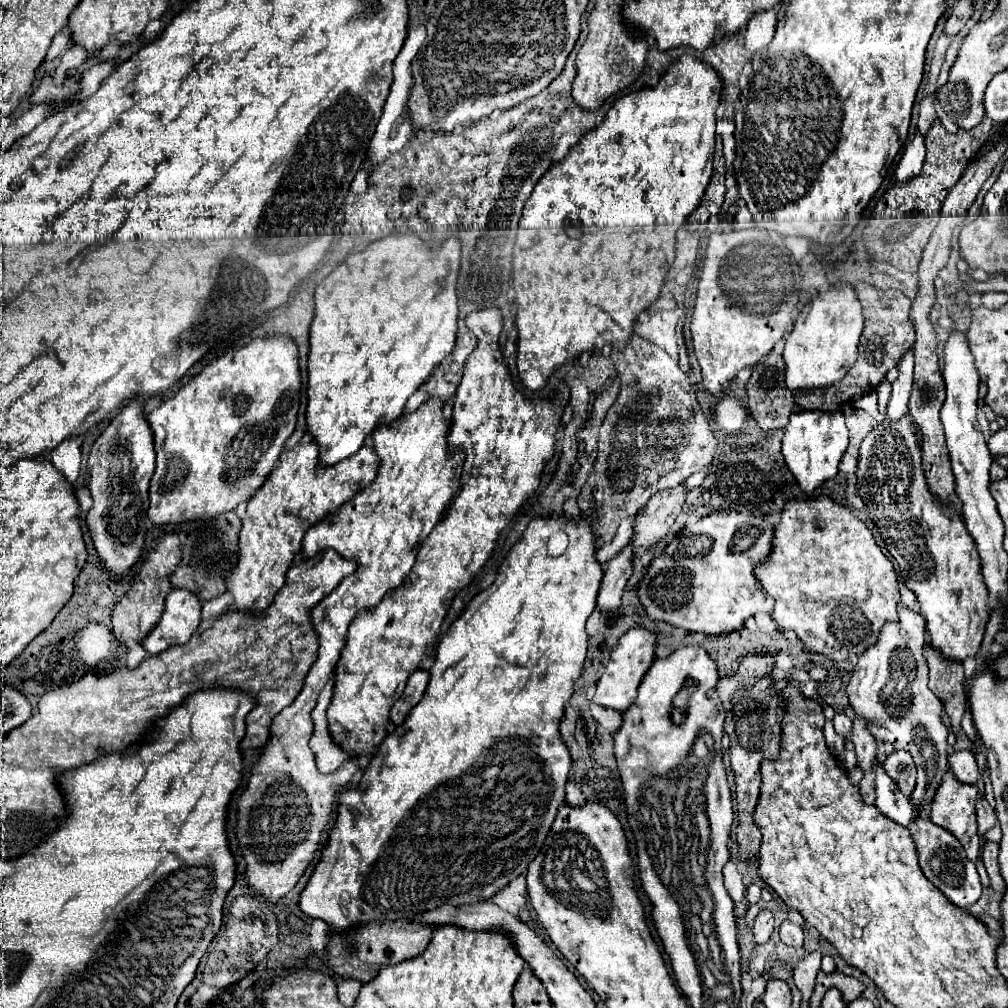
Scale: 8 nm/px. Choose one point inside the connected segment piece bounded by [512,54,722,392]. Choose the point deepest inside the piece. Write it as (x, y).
(589, 258)

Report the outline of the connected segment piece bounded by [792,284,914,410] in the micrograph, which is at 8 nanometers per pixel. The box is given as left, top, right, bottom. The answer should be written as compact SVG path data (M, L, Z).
M858 284L856 294L864 308L864 332L858 346L858 360L848 370L848 376L840 384L820 388L820 392L792 392L800 408L808 410L838 410L838 404L850 402L852 398L874 392L874 388L886 378L888 370L896 368L908 348L914 344L914 326L910 322L910 298L900 290L878 290L868 284Z

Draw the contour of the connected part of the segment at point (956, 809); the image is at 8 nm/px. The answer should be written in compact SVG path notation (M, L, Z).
M948 772L942 778L942 784L938 786L938 792L932 800L932 812L930 812L930 820L938 826L942 826L944 830L952 832L954 836L958 836L960 844L966 850L968 860L972 860L976 864L977 872L980 876L983 887L990 887L990 880L984 867L984 864L978 860L980 854L980 836L978 836L978 824L976 824L976 796L978 796L978 786L970 786L970 784L960 784L958 780L954 780L952 772Z

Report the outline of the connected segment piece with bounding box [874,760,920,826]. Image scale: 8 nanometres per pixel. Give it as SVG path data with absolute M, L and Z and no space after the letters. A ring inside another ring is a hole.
M878 760L874 766L874 774L876 774L876 806L880 808L880 812L902 826L910 826L920 816L910 796L904 796L896 788L896 782L892 782L892 778L886 776Z

